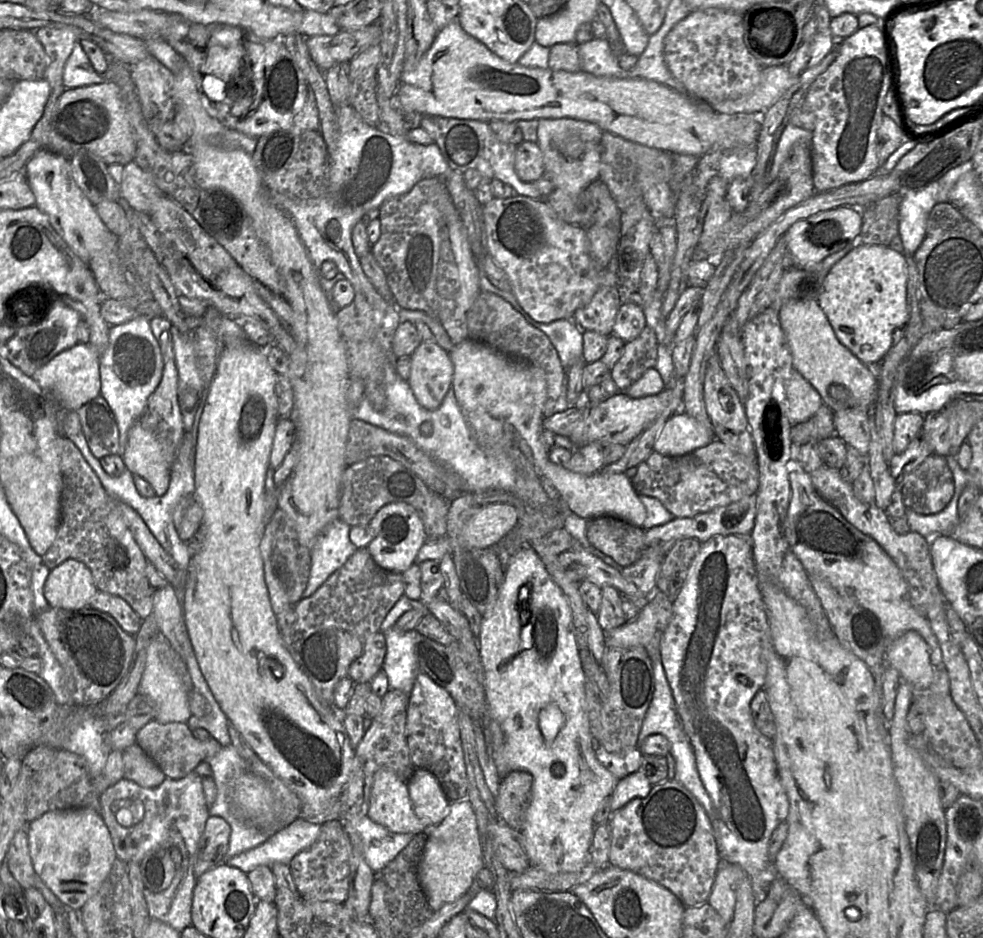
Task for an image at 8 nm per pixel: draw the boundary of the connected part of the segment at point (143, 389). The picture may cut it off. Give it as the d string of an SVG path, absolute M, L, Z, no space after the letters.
M137 315L128 323L109 327L109 341L100 356L100 395L114 414L119 431L122 456L130 428L143 414L150 396L155 392L163 372L163 357L157 339L152 333L150 319Z

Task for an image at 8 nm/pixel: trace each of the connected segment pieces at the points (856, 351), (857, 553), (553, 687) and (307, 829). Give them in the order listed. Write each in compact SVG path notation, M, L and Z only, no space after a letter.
M856 245L825 276L817 298L836 337L860 362L867 366L881 363L893 344L901 338L909 320L907 301L907 265L904 253L886 245Z
M794 456L790 462L788 476L791 498L781 531L807 574L824 577L840 592L852 596L873 612L885 632L886 648L903 633L917 631L929 646L933 667L944 668L938 638L930 621L911 605L908 585L893 559L871 536L855 528L817 493L810 474L803 470Z
M531 546L518 548L509 558L497 599L492 609L482 616L477 640L488 705L504 734L503 744L494 752L497 770L501 775L524 770L533 776L530 802L520 830L531 867L551 873L577 871L591 861L594 816L602 800L612 794L619 779L600 764L595 755L596 742L586 712L587 677L580 658L570 603Z
M298 818L281 829L257 847L245 851L219 865L233 866L245 874L258 866L283 863L289 866L291 860L301 851L309 848L319 835L320 826Z

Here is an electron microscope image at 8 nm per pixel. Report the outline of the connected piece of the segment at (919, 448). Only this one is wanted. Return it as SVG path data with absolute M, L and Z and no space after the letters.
M921 434L899 454L895 454L889 462L890 474L896 484L900 484L917 466L932 455L932 449Z

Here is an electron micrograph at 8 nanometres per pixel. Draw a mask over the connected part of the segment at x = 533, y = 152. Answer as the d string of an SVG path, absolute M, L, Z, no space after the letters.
M522 141L516 148L514 169L524 182L535 182L545 175L543 154L539 145Z

